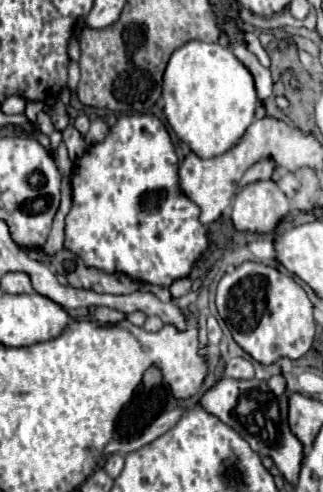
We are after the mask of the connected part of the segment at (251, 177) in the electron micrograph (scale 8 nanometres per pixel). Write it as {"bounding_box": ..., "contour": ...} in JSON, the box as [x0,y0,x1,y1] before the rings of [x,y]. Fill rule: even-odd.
{"bounding_box":[239,160,275,190],"contour":[[[265,160],[265,162],[257,162],[253,164],[241,178],[239,182],[239,190],[243,186],[247,186],[249,182],[255,182],[255,180],[269,180],[271,174],[273,174],[273,168],[275,168],[275,162],[273,160]]]}

